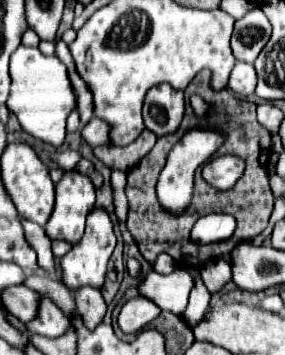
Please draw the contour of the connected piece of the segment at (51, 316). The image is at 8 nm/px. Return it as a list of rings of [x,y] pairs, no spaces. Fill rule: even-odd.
[[[41,294],[41,306],[39,306],[37,318],[29,320],[25,326],[33,334],[47,336],[47,338],[57,338],[57,336],[67,332],[69,320],[65,318],[65,314],[57,308],[57,304],[49,296]]]

